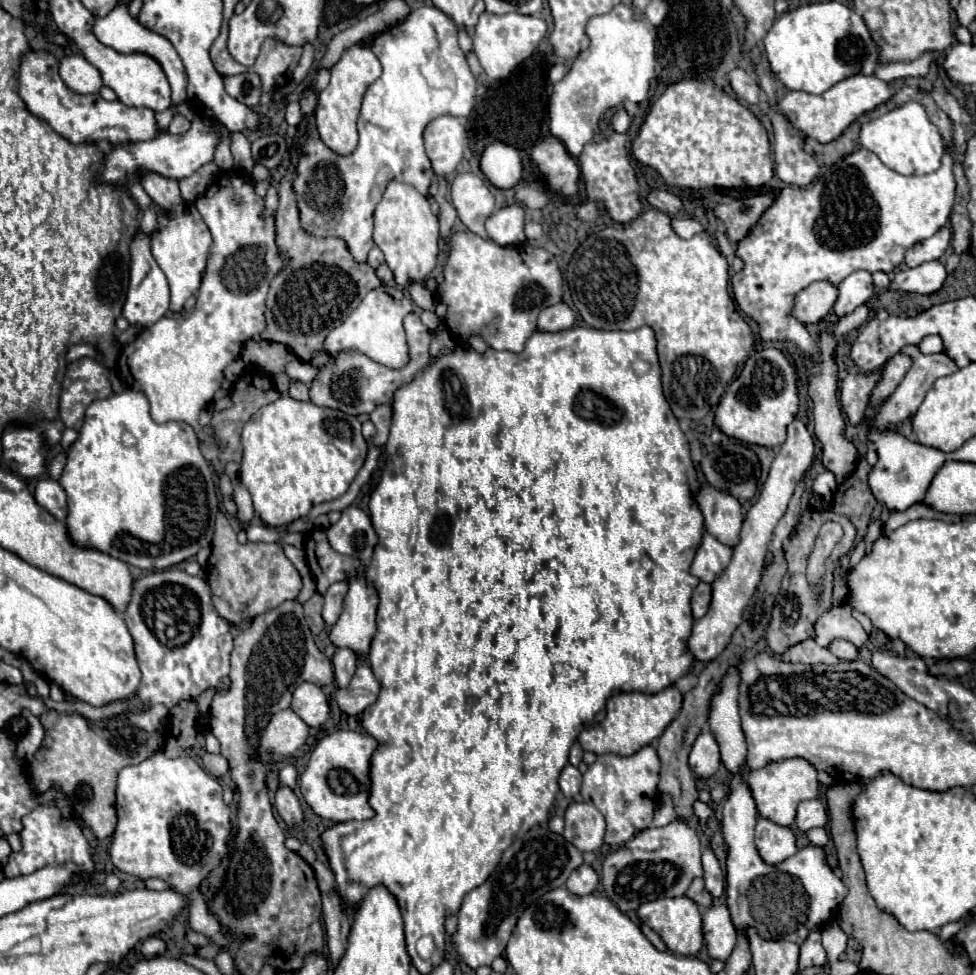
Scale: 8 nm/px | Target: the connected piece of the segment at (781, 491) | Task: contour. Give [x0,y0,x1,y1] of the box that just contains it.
[688,421,814,663]

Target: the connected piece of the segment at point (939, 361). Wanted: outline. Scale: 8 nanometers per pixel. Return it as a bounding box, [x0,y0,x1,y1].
[872,345,958,429]

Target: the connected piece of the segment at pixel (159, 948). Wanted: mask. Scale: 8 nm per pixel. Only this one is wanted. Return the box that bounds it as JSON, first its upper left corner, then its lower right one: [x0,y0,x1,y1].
[140,937,166,957]

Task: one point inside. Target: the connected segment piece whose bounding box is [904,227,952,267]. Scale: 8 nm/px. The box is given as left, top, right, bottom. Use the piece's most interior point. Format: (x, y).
(929, 249)

